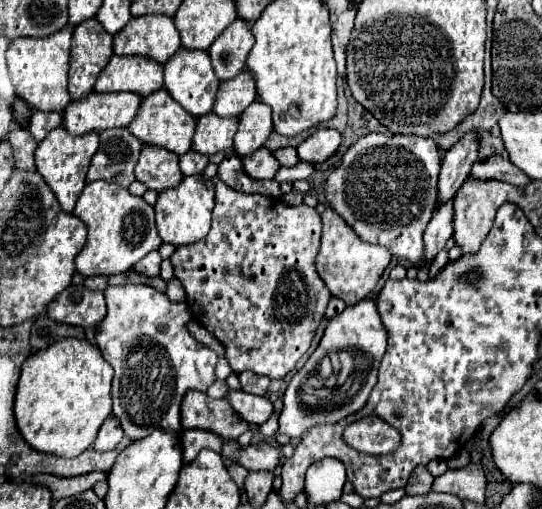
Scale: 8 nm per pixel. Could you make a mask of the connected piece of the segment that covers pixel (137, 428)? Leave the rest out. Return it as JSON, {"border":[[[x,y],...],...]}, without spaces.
{"border":[[[115,285],[105,289],[107,315],[95,327],[95,343],[101,349],[107,363],[115,369],[113,377],[113,415],[121,421],[125,435],[135,441],[143,439],[155,429],[179,431],[179,407],[187,389],[207,391],[215,381],[217,355],[203,347],[187,333],[187,321],[191,319],[189,307],[185,303],[173,303],[169,297],[149,285]]]}

